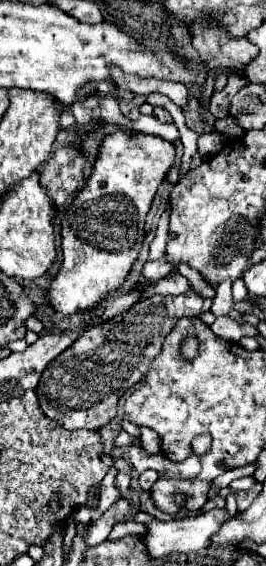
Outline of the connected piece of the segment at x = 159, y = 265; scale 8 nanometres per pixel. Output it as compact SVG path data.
M158 258L158 260L150 260L150 262L146 262L146 266L144 266L144 270L142 270L142 276L146 276L146 278L162 278L162 276L166 276L168 272L172 272L172 264L168 264L168 260L164 260L164 258Z

